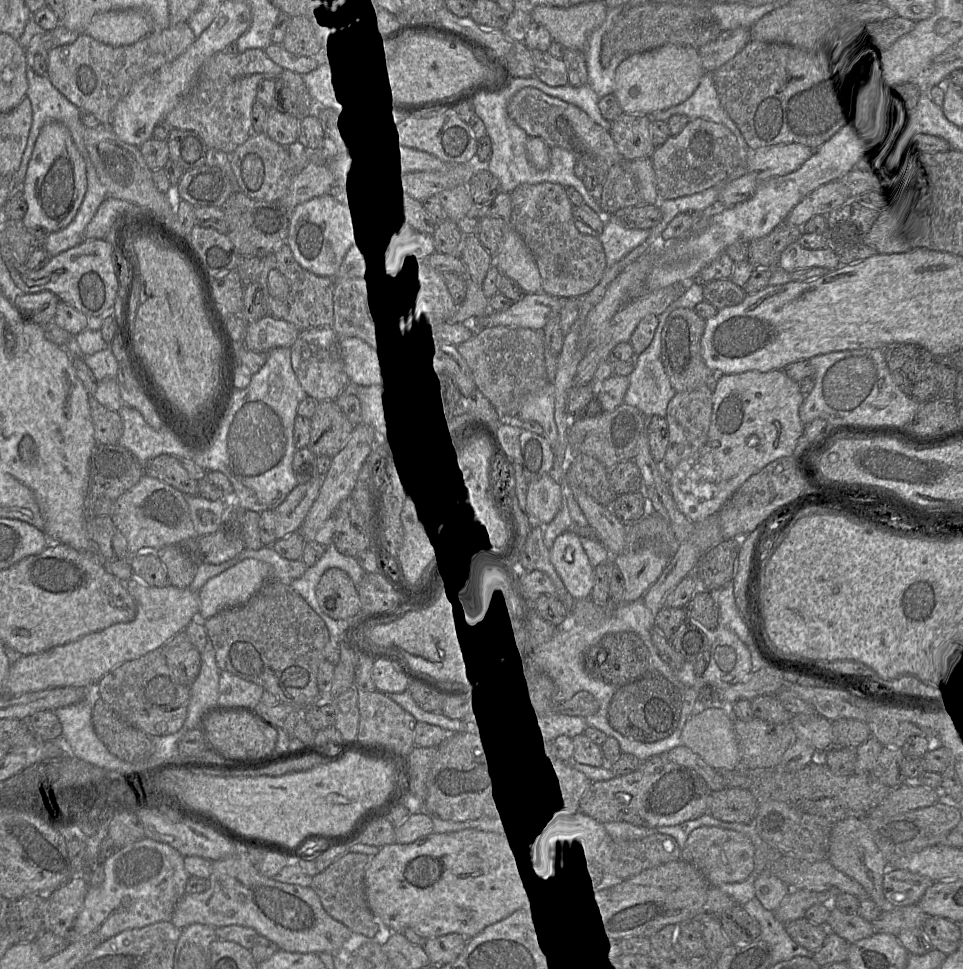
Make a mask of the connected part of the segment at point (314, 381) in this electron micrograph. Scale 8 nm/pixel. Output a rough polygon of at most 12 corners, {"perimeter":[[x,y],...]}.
{"perimeter":[[332,326],[301,330],[292,368],[308,396],[336,400],[349,384]]}

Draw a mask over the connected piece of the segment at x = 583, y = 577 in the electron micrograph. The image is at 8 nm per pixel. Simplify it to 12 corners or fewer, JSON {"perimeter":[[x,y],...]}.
{"perimeter":[[573,531],[559,535],[550,561],[574,600],[590,600],[594,567]]}

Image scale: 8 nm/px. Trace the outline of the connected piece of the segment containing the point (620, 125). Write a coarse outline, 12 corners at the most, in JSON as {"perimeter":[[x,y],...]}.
{"perimeter":[[624,112],[610,135],[624,160],[652,157],[648,115]]}

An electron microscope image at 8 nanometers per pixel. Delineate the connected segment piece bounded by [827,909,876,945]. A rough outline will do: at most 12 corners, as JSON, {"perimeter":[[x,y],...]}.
{"perimeter":[[830,909],[831,933],[849,945],[876,932],[860,916]]}

